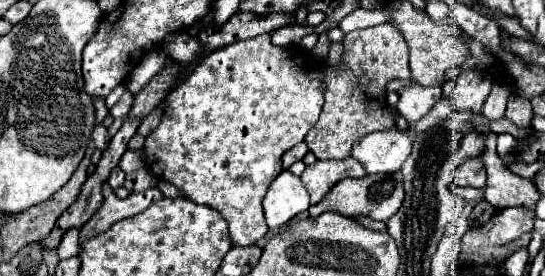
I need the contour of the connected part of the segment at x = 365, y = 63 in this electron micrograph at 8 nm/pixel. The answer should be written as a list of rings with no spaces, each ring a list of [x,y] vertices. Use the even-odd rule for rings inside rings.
[[[389,23],[347,33],[343,39],[343,55],[337,65],[323,69],[325,105],[319,121],[307,133],[305,143],[317,159],[347,159],[353,145],[373,133],[395,129],[397,109],[387,103],[387,85],[393,79],[409,79],[409,49],[403,35]]]

